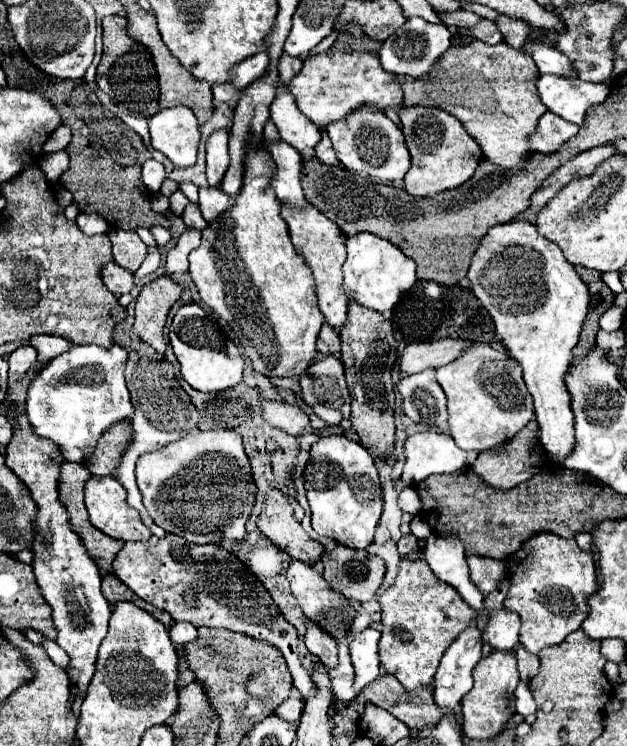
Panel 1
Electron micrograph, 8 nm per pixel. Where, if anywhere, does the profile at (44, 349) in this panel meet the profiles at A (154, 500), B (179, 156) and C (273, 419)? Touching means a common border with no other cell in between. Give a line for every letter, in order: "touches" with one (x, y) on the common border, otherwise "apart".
A: apart
B: apart
C: apart

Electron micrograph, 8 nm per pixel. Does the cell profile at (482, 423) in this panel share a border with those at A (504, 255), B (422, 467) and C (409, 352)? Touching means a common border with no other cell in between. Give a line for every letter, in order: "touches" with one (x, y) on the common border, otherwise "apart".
A: touches (522, 378)
B: touches (459, 446)
C: touches (456, 357)

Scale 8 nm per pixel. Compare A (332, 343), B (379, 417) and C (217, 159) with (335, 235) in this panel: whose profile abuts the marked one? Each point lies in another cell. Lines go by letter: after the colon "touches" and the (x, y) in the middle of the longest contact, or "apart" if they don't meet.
A: touches (331, 326)
B: touches (347, 316)
C: apart

